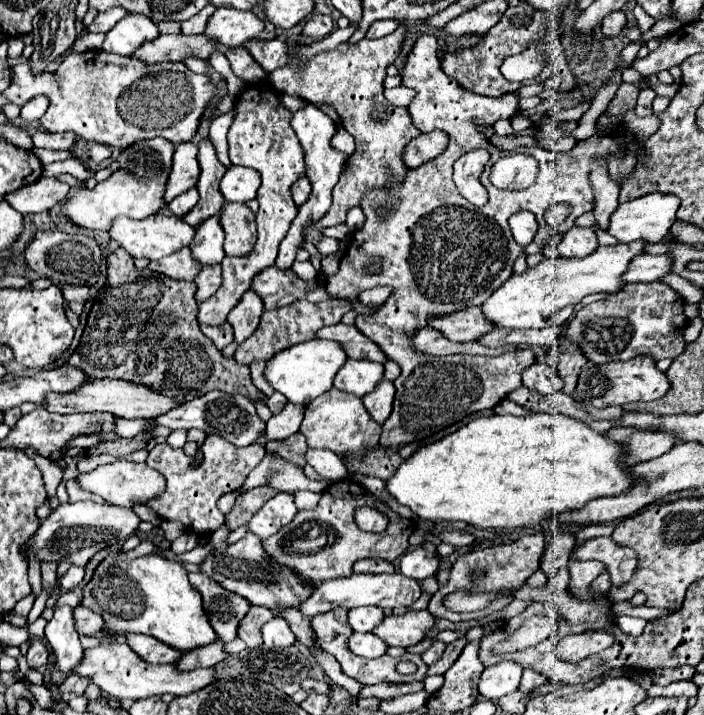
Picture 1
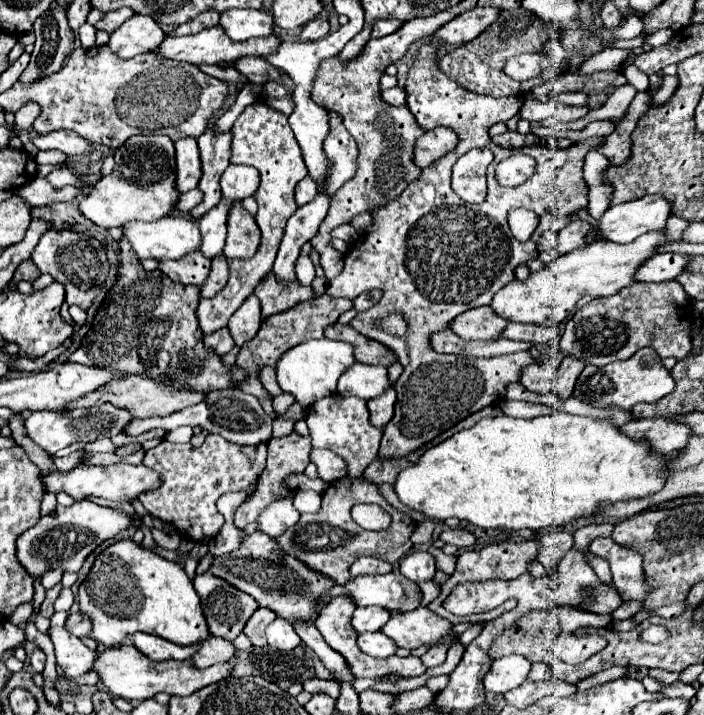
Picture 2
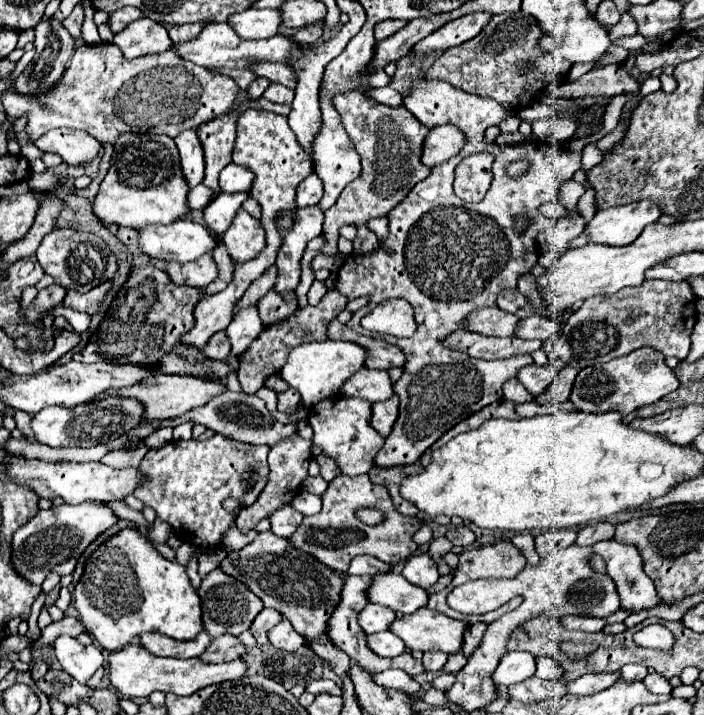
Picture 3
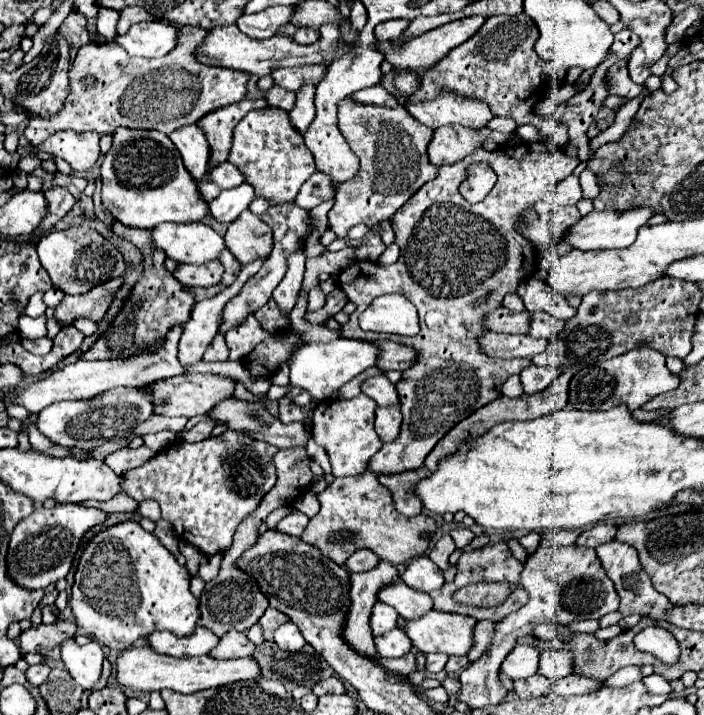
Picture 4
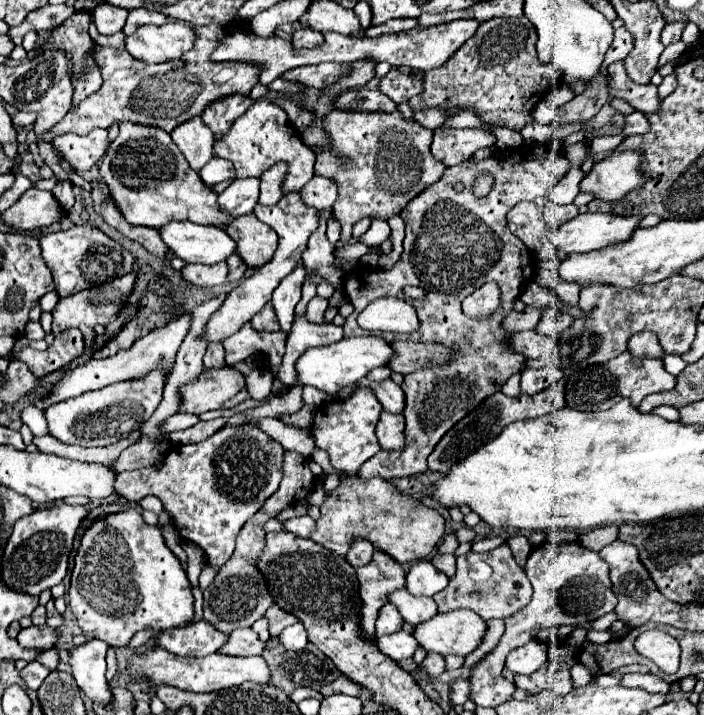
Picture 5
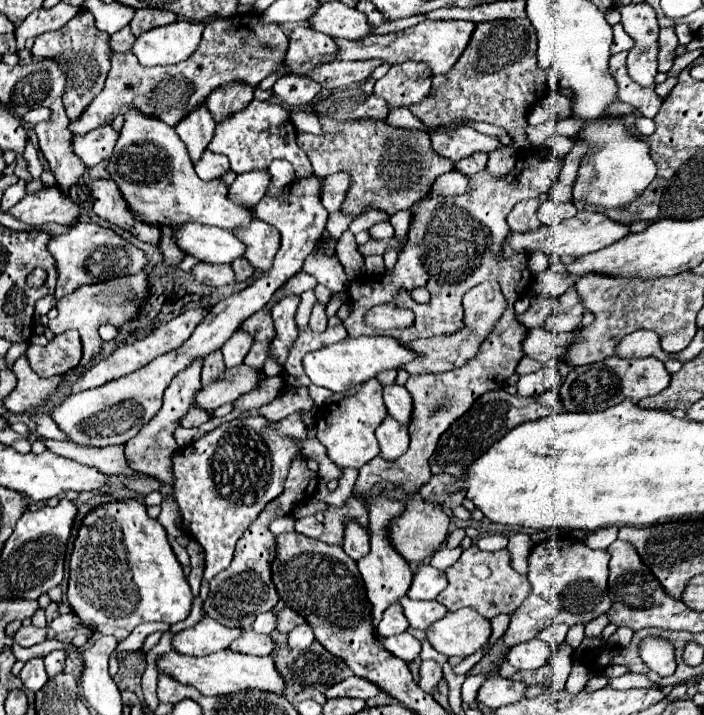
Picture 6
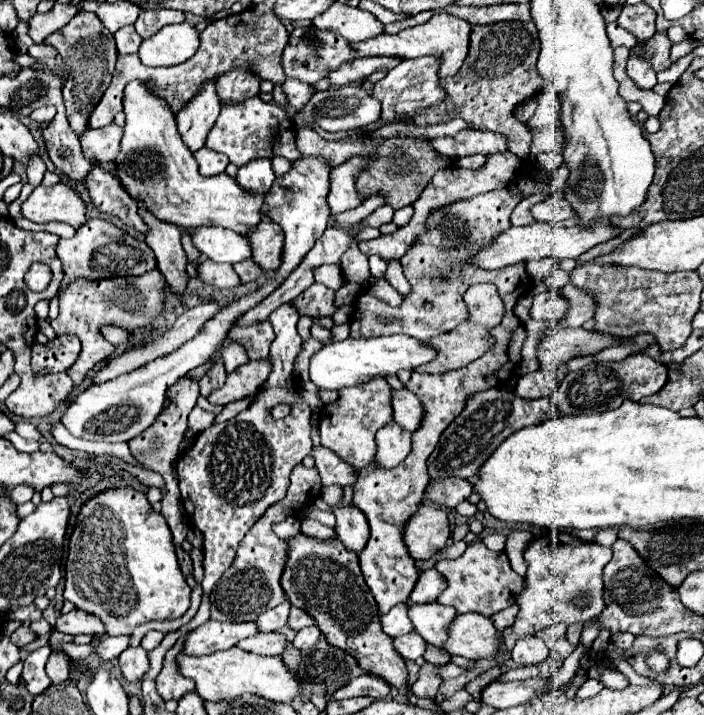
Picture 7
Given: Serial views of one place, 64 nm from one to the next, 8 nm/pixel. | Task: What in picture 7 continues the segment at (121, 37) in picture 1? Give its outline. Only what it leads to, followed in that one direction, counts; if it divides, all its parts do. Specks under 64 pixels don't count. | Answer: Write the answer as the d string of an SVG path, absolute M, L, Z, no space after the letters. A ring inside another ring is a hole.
M170 24L152 38L146 38L138 56L146 66L176 66L192 58L198 44L198 30L192 24Z

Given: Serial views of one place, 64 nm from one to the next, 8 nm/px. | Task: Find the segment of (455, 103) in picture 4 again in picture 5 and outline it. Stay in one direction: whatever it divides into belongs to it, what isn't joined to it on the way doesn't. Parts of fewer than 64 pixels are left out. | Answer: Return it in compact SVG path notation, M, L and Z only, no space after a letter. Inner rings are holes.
M430 108L430 110L422 110L422 112L414 112L414 120L418 124L422 124L424 128L438 128L442 126L442 122L450 118L446 112L442 110L436 110L436 108Z

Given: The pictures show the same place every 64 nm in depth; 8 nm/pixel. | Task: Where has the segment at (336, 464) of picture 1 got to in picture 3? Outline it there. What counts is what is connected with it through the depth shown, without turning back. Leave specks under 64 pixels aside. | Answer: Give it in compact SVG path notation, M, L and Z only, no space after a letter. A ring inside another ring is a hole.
M318 456L316 460L318 460L318 464L322 466L320 476L322 476L326 482L330 482L330 480L338 474L338 472L336 472L336 464L334 464L334 460L332 460L332 458L328 458L328 456Z

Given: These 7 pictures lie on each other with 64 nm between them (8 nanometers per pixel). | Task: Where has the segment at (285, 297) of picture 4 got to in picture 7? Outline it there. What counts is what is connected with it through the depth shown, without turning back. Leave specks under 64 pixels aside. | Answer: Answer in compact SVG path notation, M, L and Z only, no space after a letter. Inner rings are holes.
M282 304L270 314L276 340L270 346L272 372L262 384L252 404L232 420L214 424L200 432L192 448L176 462L178 486L190 522L204 534L204 580L202 592L210 596L214 584L230 568L236 548L252 524L276 502L286 496L290 472L312 452L310 406L302 400L294 382L294 362L302 350L302 338L296 330L300 314L292 304ZM288 404L290 414L274 420L272 408Z

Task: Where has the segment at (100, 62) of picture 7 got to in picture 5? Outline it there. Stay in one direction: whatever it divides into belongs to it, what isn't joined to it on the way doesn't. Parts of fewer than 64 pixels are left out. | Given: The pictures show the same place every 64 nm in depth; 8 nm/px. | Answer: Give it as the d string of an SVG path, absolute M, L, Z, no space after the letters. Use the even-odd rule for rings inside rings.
M90 13L72 14L38 48L38 54L42 54L48 48L64 48L70 60L70 74L72 74L72 86L74 86L72 108L76 108L76 104L88 98L92 92L100 90L100 84L102 84L100 68L92 64L92 48L96 48L96 42L88 34L90 20L92 20Z

